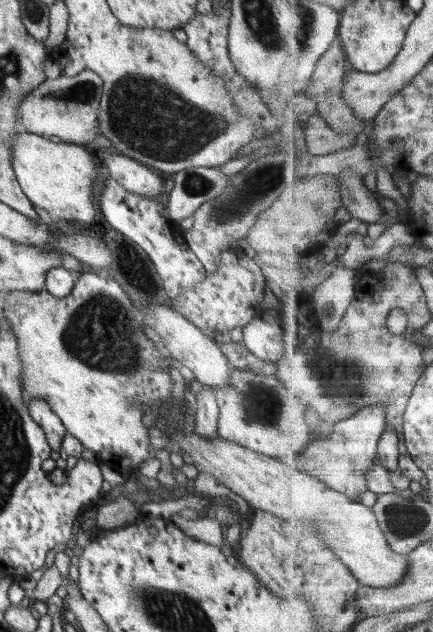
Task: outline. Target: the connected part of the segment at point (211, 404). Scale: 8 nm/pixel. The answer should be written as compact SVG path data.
M204 384L201 387L202 390L198 394L194 393L198 407L195 417L195 432L200 437L217 437L220 410L216 405L214 392Z

